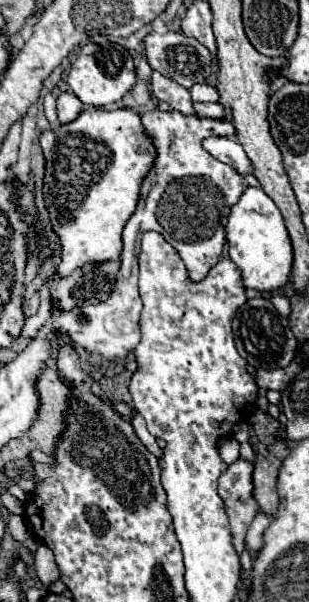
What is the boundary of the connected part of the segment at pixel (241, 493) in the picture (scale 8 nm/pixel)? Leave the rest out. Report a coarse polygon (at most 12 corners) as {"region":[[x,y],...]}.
{"region":[[237,460],[219,478],[233,544],[241,554],[257,512],[253,464]]}

